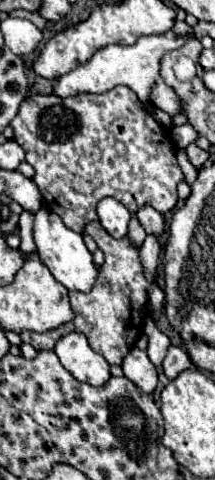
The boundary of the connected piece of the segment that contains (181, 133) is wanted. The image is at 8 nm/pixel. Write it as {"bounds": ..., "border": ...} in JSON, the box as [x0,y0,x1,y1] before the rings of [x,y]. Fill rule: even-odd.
{"bounds":[172,123,198,149],"border":[[[186,123],[186,125],[174,127],[172,137],[174,137],[174,141],[176,141],[176,145],[178,145],[180,149],[186,149],[190,143],[194,143],[194,141],[198,139],[198,131],[196,131],[190,123]]]}

